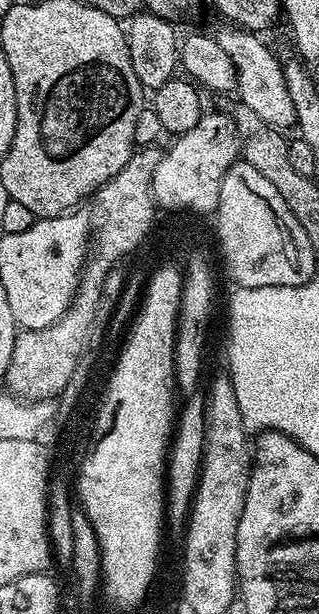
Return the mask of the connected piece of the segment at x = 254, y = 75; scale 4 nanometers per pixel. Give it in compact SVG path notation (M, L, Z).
M227 26L221 32L215 33L218 46L230 54L230 62L236 67L235 95L239 103L245 104L262 122L277 130L292 128L296 122L294 114L294 102L290 100L290 90L286 90L286 78L281 57L276 57L266 45L260 41L261 37L247 28L239 26Z

